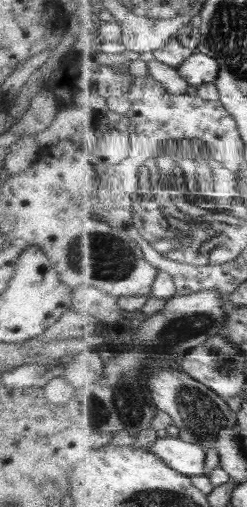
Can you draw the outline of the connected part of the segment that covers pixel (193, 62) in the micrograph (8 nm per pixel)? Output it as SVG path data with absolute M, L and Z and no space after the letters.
M196 51L178 67L178 72L186 84L200 86L213 83L220 73L220 65L215 57Z

